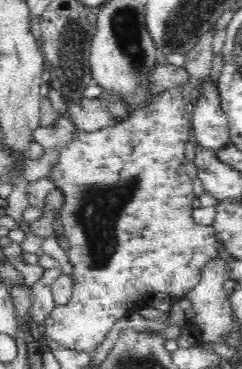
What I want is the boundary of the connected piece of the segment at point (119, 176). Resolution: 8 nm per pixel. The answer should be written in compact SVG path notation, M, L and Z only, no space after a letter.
M175 88L175 91L172 91L171 93L163 93L161 97L158 97L158 100L154 102L153 105L148 107L147 109L138 110L137 113L135 113L133 116L129 116L129 120L121 121L117 124L113 124L113 128L103 128L101 130L97 131L83 131L78 130L75 132L75 136L69 140L69 142L65 142L63 144L63 148L59 150L59 160L57 160L57 164L51 168L51 172L49 172L48 178L50 178L55 188L59 189L61 193L63 193L63 197L65 197L65 200L63 200L63 206L61 207L61 222L63 222L63 226L65 226L65 236L67 238L67 241L69 242L70 248L69 251L66 252L68 254L70 263L73 264L73 270L72 270L72 277L74 285L72 286L72 294L71 298L68 300L67 303L64 303L63 306L56 306L50 313L49 316L44 320L45 325L45 335L47 338L49 338L49 341L53 343L53 345L61 345L65 348L69 348L69 350L77 350L77 352L91 352L91 350L95 350L98 345L100 345L105 336L107 336L107 332L111 330L111 327L119 320L119 318L123 318L123 316L129 316L131 313L137 313L139 310L141 310L144 307L151 305L151 298L153 298L153 294L156 292L165 292L165 294L168 294L170 296L175 296L178 300L183 299L184 294L188 289L190 289L198 280L198 271L201 267L204 266L205 263L207 263L207 260L209 258L224 258L225 254L220 249L220 243L218 239L216 238L215 231L213 230L213 227L211 225L209 226L203 226L200 224L197 224L194 221L194 218L192 217L192 213L194 212L193 206L193 200L195 200L195 192L193 191L193 183L192 179L189 177L189 174L185 171L185 167L183 163L185 162L185 144L187 144L187 138L189 138L189 132L191 132L191 118L189 118L189 114L192 114L191 111L191 104L187 100L187 94L186 91L184 91L183 88Z

